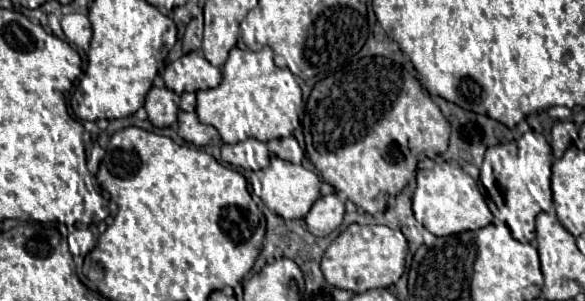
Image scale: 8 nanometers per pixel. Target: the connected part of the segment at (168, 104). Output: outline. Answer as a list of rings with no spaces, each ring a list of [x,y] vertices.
[[[153,87],[145,99],[145,111],[155,127],[171,127],[179,113],[179,95],[167,87]]]

